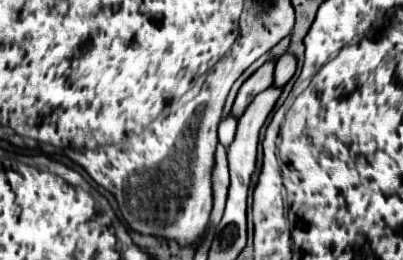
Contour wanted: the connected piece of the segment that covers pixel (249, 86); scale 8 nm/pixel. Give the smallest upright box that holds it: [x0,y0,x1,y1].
[231,59,275,117]

